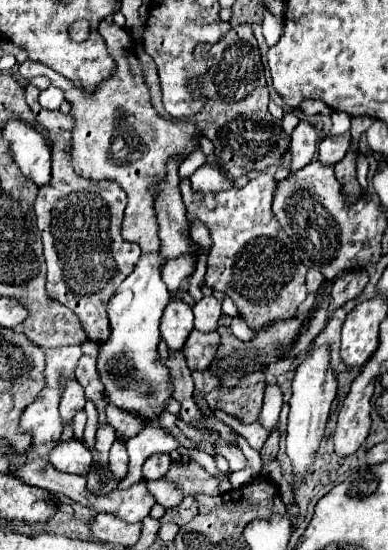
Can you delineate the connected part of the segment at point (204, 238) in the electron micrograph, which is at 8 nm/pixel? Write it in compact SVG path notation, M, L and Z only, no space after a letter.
M196 220L190 227L190 235L191 238L202 247L204 253L208 255L212 246L212 240L207 227Z

